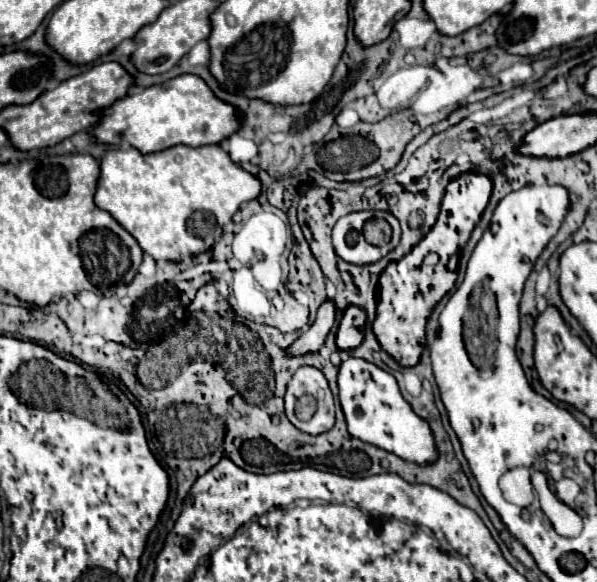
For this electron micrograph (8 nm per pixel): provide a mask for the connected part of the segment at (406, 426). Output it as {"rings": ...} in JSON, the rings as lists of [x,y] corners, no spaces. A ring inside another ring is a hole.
{"rings":[[[348,358],[342,362],[338,372],[340,404],[346,416],[348,432],[366,442],[374,444],[386,452],[392,452],[408,462],[428,464],[436,460],[436,446],[428,422],[418,418],[410,404],[402,398],[396,378],[382,368],[374,366],[364,358]]]}

